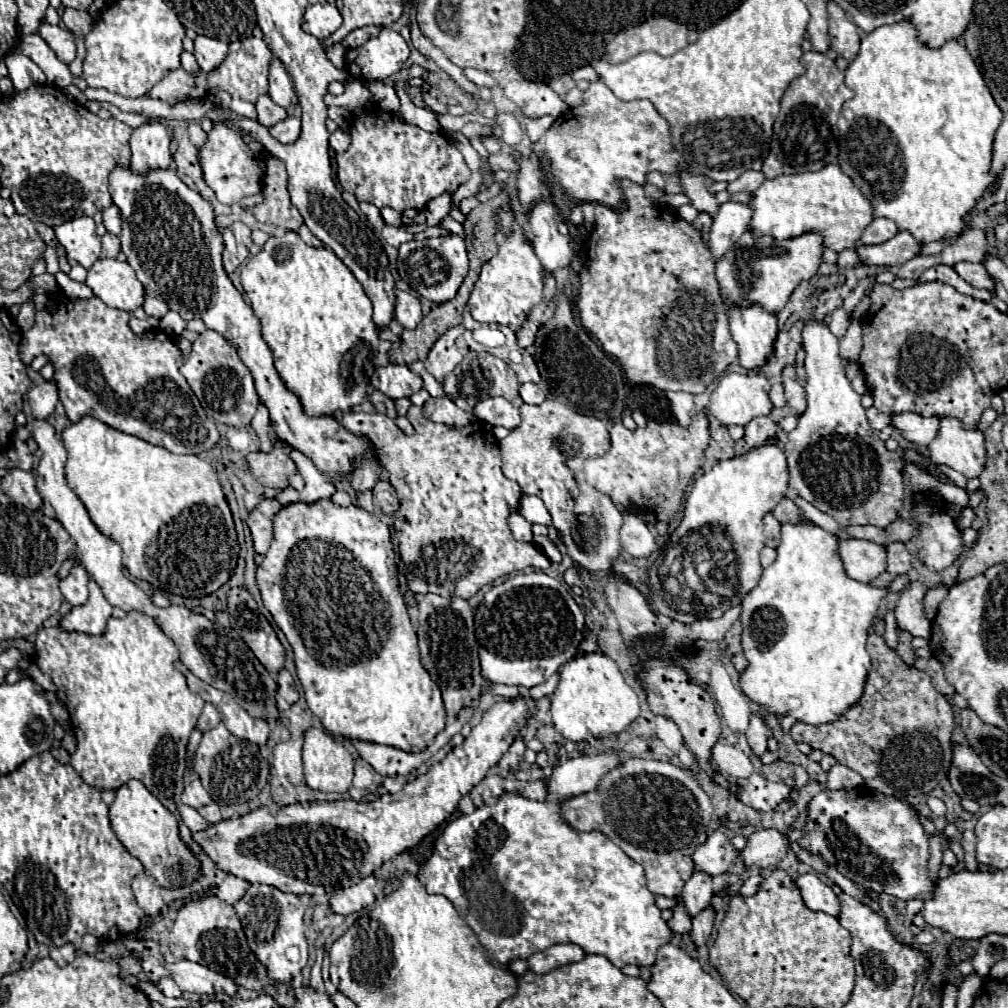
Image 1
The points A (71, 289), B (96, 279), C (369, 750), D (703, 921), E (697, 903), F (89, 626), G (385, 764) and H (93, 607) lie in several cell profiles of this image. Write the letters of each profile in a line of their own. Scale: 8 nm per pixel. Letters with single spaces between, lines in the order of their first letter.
A
B
C G
D
E
F H

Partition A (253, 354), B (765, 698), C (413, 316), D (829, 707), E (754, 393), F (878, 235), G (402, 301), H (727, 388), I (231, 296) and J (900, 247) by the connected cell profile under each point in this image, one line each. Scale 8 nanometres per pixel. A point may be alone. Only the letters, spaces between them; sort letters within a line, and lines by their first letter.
A I
B D
C G
E H
F
J

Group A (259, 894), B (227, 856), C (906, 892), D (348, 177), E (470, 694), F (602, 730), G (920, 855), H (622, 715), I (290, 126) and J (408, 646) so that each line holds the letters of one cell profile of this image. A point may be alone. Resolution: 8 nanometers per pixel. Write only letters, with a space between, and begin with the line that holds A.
A
B
C G
D
E
F H
I
J

